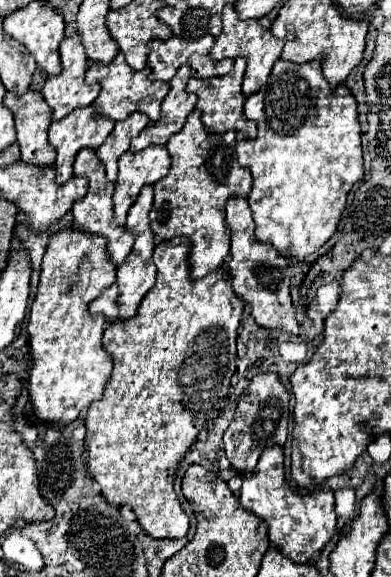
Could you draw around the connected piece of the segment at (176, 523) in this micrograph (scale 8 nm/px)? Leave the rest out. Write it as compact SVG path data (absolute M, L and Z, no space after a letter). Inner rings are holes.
M181 236L156 245L156 285L146 293L138 313L130 321L114 321L104 331L104 349L112 355L114 371L104 387L102 399L90 405L86 417L86 451L92 479L100 483L108 503L116 507L132 505L140 525L154 539L178 539L188 533L188 515L172 489L174 473L200 429L206 427L210 417L218 417L226 405L230 377L236 371L236 337L244 313L244 301L234 293L228 271L218 269L218 273L202 277L202 281L190 281L190 265L186 265L188 251L190 241ZM126 329L136 329L136 337Z

